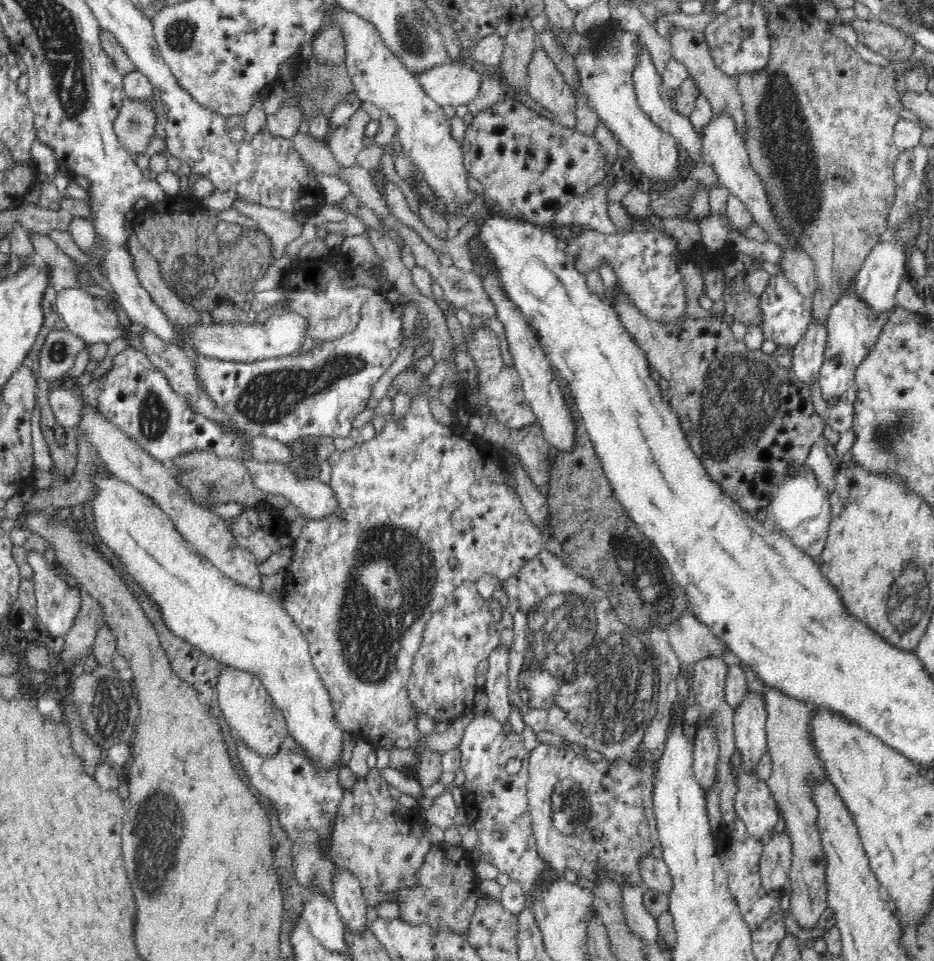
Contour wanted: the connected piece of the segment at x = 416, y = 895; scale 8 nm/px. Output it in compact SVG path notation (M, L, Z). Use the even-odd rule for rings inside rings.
M445 840L432 842L417 872L418 886L396 892L400 918L408 924L429 924L433 932L440 926L449 928L451 932L467 932L480 898L473 867L474 863L470 862L468 850L464 847Z

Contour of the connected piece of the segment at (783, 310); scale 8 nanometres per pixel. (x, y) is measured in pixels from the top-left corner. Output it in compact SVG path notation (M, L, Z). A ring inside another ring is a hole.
M784 274L772 275L766 290L759 296L759 306L763 311L764 320L760 328L764 339L772 340L777 347L796 348L796 344L804 338L809 322L813 319L813 302L811 297L804 297L796 291L796 287L788 282Z

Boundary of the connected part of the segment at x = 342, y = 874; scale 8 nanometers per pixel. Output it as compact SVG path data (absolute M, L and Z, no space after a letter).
M338 866L332 875L331 894L346 928L363 935L363 932L368 929L368 921L366 921L368 904L356 875Z

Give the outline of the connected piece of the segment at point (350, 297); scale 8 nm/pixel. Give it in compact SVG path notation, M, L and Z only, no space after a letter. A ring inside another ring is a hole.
M340 252L329 253L321 259L316 257L305 259L300 261L300 266L289 268L280 284L273 290L256 293L251 302L251 310L257 314L276 304L278 306L276 310L288 309L304 317L308 321L308 336L298 354L306 355L313 348L316 349L323 343L348 335L357 328L361 316L360 310L364 302L375 292L366 286L348 288L346 280L355 274L354 267Z

